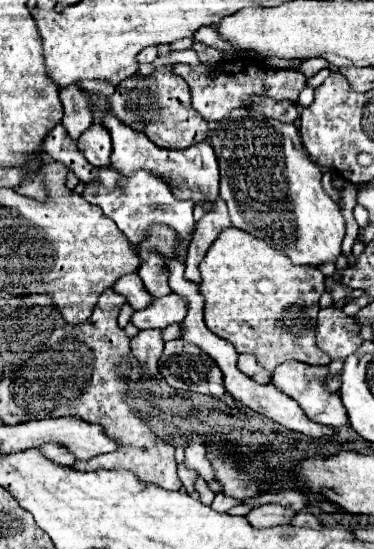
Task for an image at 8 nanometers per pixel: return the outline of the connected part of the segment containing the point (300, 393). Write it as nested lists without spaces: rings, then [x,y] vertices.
[[[292,360],[292,362],[284,362],[284,364],[276,366],[274,372],[272,372],[272,380],[270,382],[276,384],[276,388],[280,388],[292,400],[296,400],[300,404],[300,408],[304,410],[304,414],[312,422],[338,428],[338,426],[348,424],[348,416],[346,416],[346,408],[344,408],[340,396],[328,392],[328,388],[322,384],[322,380],[324,380],[326,374],[328,374],[326,366],[310,366],[310,364],[302,364],[302,362]]]

